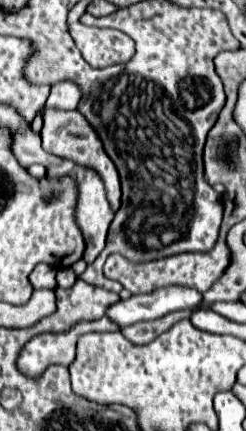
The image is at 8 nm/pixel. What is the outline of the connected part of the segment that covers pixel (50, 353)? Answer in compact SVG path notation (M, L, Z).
M108 317L96 321L80 321L66 333L42 333L36 339L30 339L20 349L20 359L16 359L16 367L20 373L30 379L40 377L48 365L64 365L68 367L76 357L76 344L83 332L114 332L118 325Z

